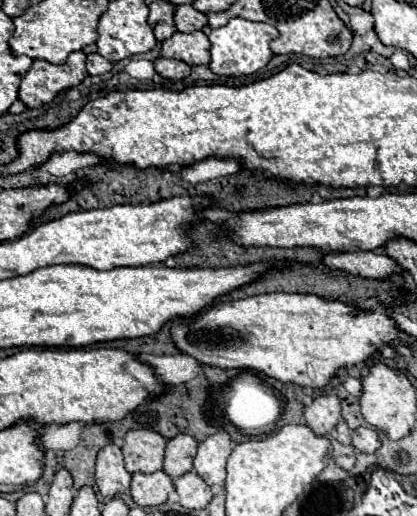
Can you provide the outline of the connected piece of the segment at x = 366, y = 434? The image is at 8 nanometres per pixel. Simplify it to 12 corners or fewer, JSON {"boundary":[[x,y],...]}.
{"boundary":[[358,427],[352,445],[370,455],[380,447],[378,433],[372,427]]}

